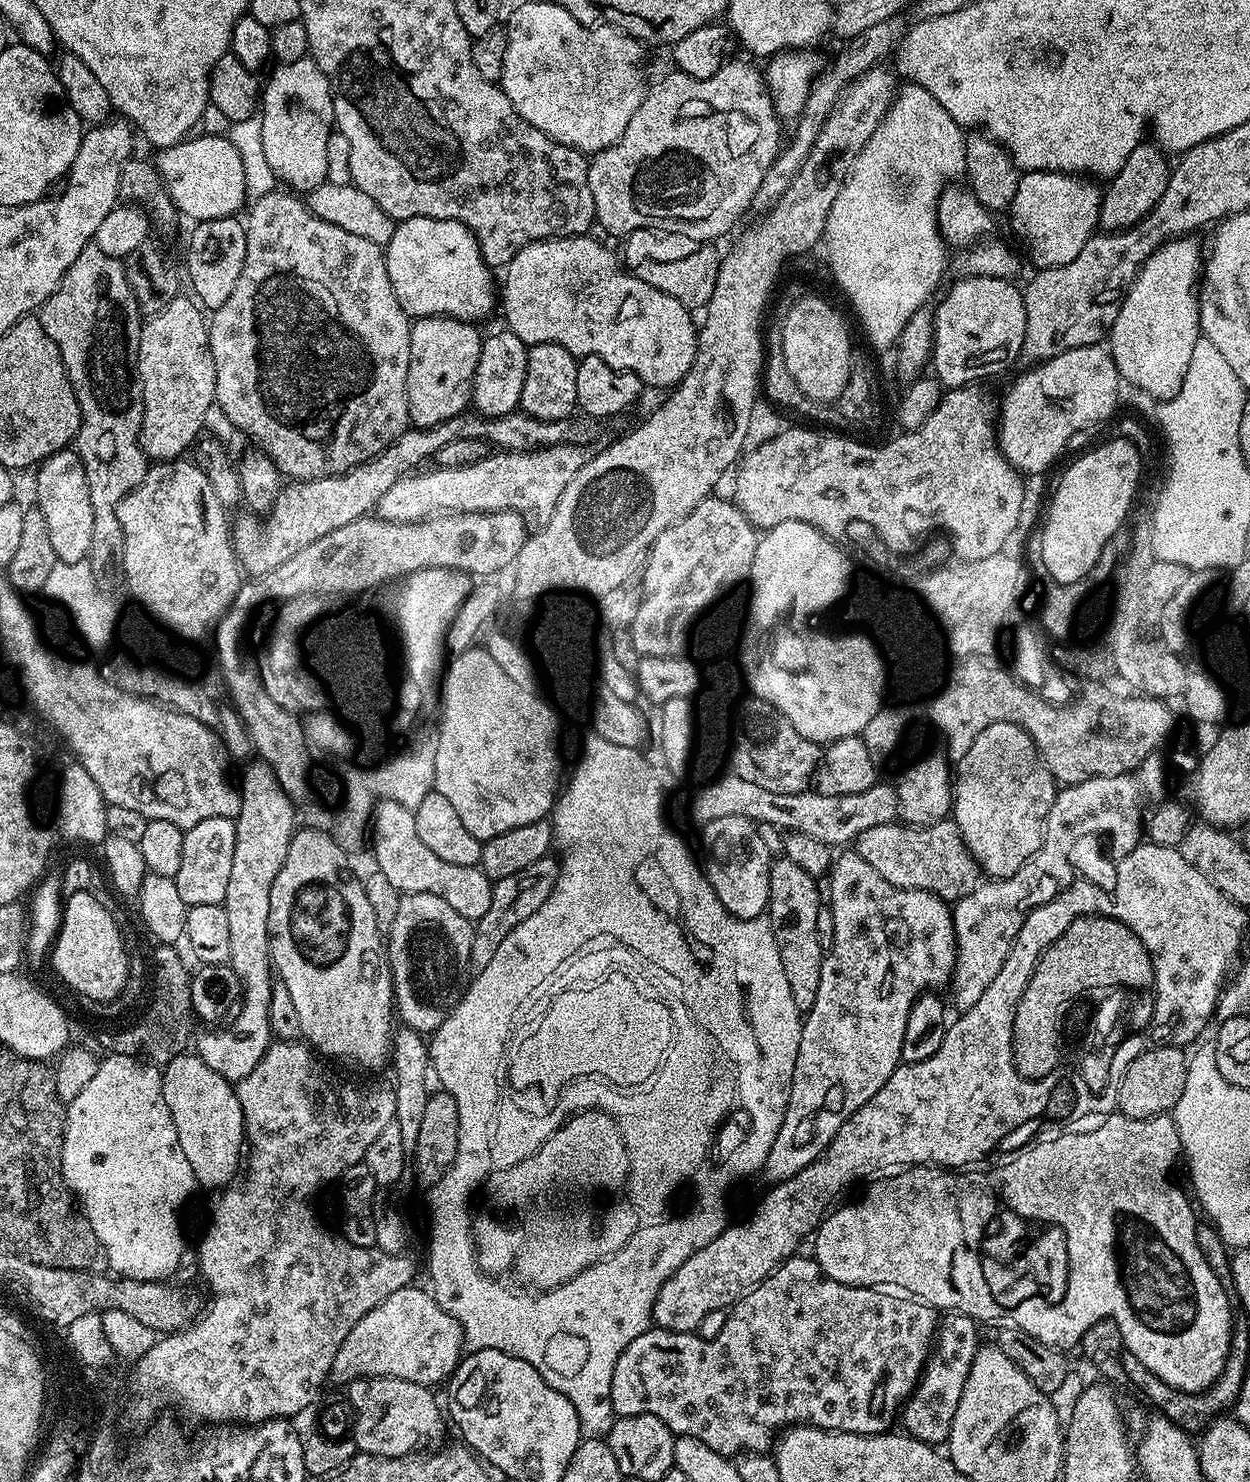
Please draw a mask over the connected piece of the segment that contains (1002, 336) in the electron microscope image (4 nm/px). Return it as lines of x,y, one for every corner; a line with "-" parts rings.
970,276
967,278
960,278
957,279
957,284
953,286
952,289
949,290
948,293
945,294
944,297
940,300
940,313
937,311
934,316
934,323
936,326
936,335
934,337
934,349
932,351
932,359
930,361
931,367
934,369
936,367
936,371
934,371
934,376
937,380
940,381
941,385
945,389
951,390
954,388
963,388
965,386
972,386
975,385
977,382
976,380
984,380
987,378
987,376
996,376
999,374
999,372
1004,372
1007,370
1008,367
1011,366
1012,363
1015,362
1016,359
1019,358
1019,356
1022,356
1022,353
1024,352
1024,339
1026,338
1026,306
1024,305
1024,293
1021,291
1019,287
1015,288
1015,283
1013,283
1012,280
1003,280
1002,278
994,278
993,276

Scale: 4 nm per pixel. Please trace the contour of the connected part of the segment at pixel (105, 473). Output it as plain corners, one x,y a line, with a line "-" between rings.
95,246
84,248
82,254
78,254
78,258
70,262
56,292
50,294
50,298
46,298
46,302
38,310
38,319
42,322
42,330
46,330
50,338
54,338
62,354
66,374
78,398
80,428
76,432
74,448
79,452
80,461
86,470
92,507
92,533
86,564
92,569
97,581
108,580
112,571
115,573
119,569
122,548
122,526
118,522
116,506
122,502
122,498
126,498
126,494
133,492
144,481
144,475
150,467
148,457
140,449
144,399
138,379
138,342
142,327
142,309
134,289
127,281
125,261
118,256
102,254
102,250

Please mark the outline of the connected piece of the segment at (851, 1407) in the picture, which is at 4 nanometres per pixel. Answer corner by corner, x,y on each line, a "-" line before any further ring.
797,1254
789,1256
780,1267
763,1280
753,1292
747,1292
741,1300
733,1304
726,1326
712,1340
703,1340
696,1332
671,1332
659,1326
653,1326
647,1332
638,1334
622,1350
618,1366
614,1368
612,1379
612,1411
617,1417
654,1414
677,1437
690,1436
701,1439
706,1446
718,1454
736,1458
741,1454
764,1454
773,1447
774,1437
789,1428
807,1426
823,1428
830,1432
849,1432
859,1436
879,1436
887,1433
892,1423
897,1423
898,1413
903,1409
905,1400
916,1391
920,1377
932,1355
936,1333
938,1331
938,1312
932,1305
915,1299
907,1294
897,1294
892,1290
880,1288
858,1288
851,1284
834,1282
820,1268
820,1264
811,1255

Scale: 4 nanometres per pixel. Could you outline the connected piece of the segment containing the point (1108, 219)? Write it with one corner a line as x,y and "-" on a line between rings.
1142,142
1126,158
1126,166
1117,176
1111,177
1109,188
1102,194
1100,203
1099,227
1105,233
1123,232
1125,228
1132,228
1150,210
1156,208
1158,198
1166,194
1168,177
1170,175
1170,160
1163,148
1152,142

